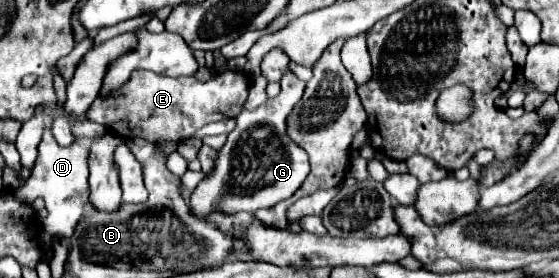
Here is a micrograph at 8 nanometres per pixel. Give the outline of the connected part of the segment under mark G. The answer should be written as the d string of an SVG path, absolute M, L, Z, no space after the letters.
M291 71L281 79L281 93L273 99L267 99L257 109L241 109L235 117L235 129L229 133L227 143L219 151L215 171L199 185L191 195L193 211L203 217L211 209L225 213L249 211L273 207L279 201L289 199L309 175L309 157L307 153L287 137L287 117L297 101L303 97L305 83L297 79Z

